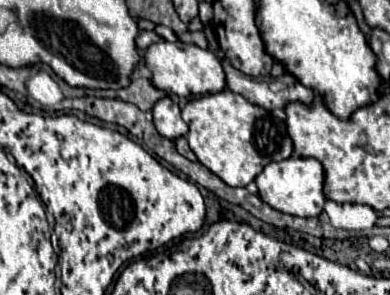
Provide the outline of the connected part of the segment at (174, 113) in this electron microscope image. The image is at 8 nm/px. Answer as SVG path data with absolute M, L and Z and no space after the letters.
M168 96L156 102L152 114L154 114L154 126L164 138L178 140L188 134L188 124L182 120L178 104Z

